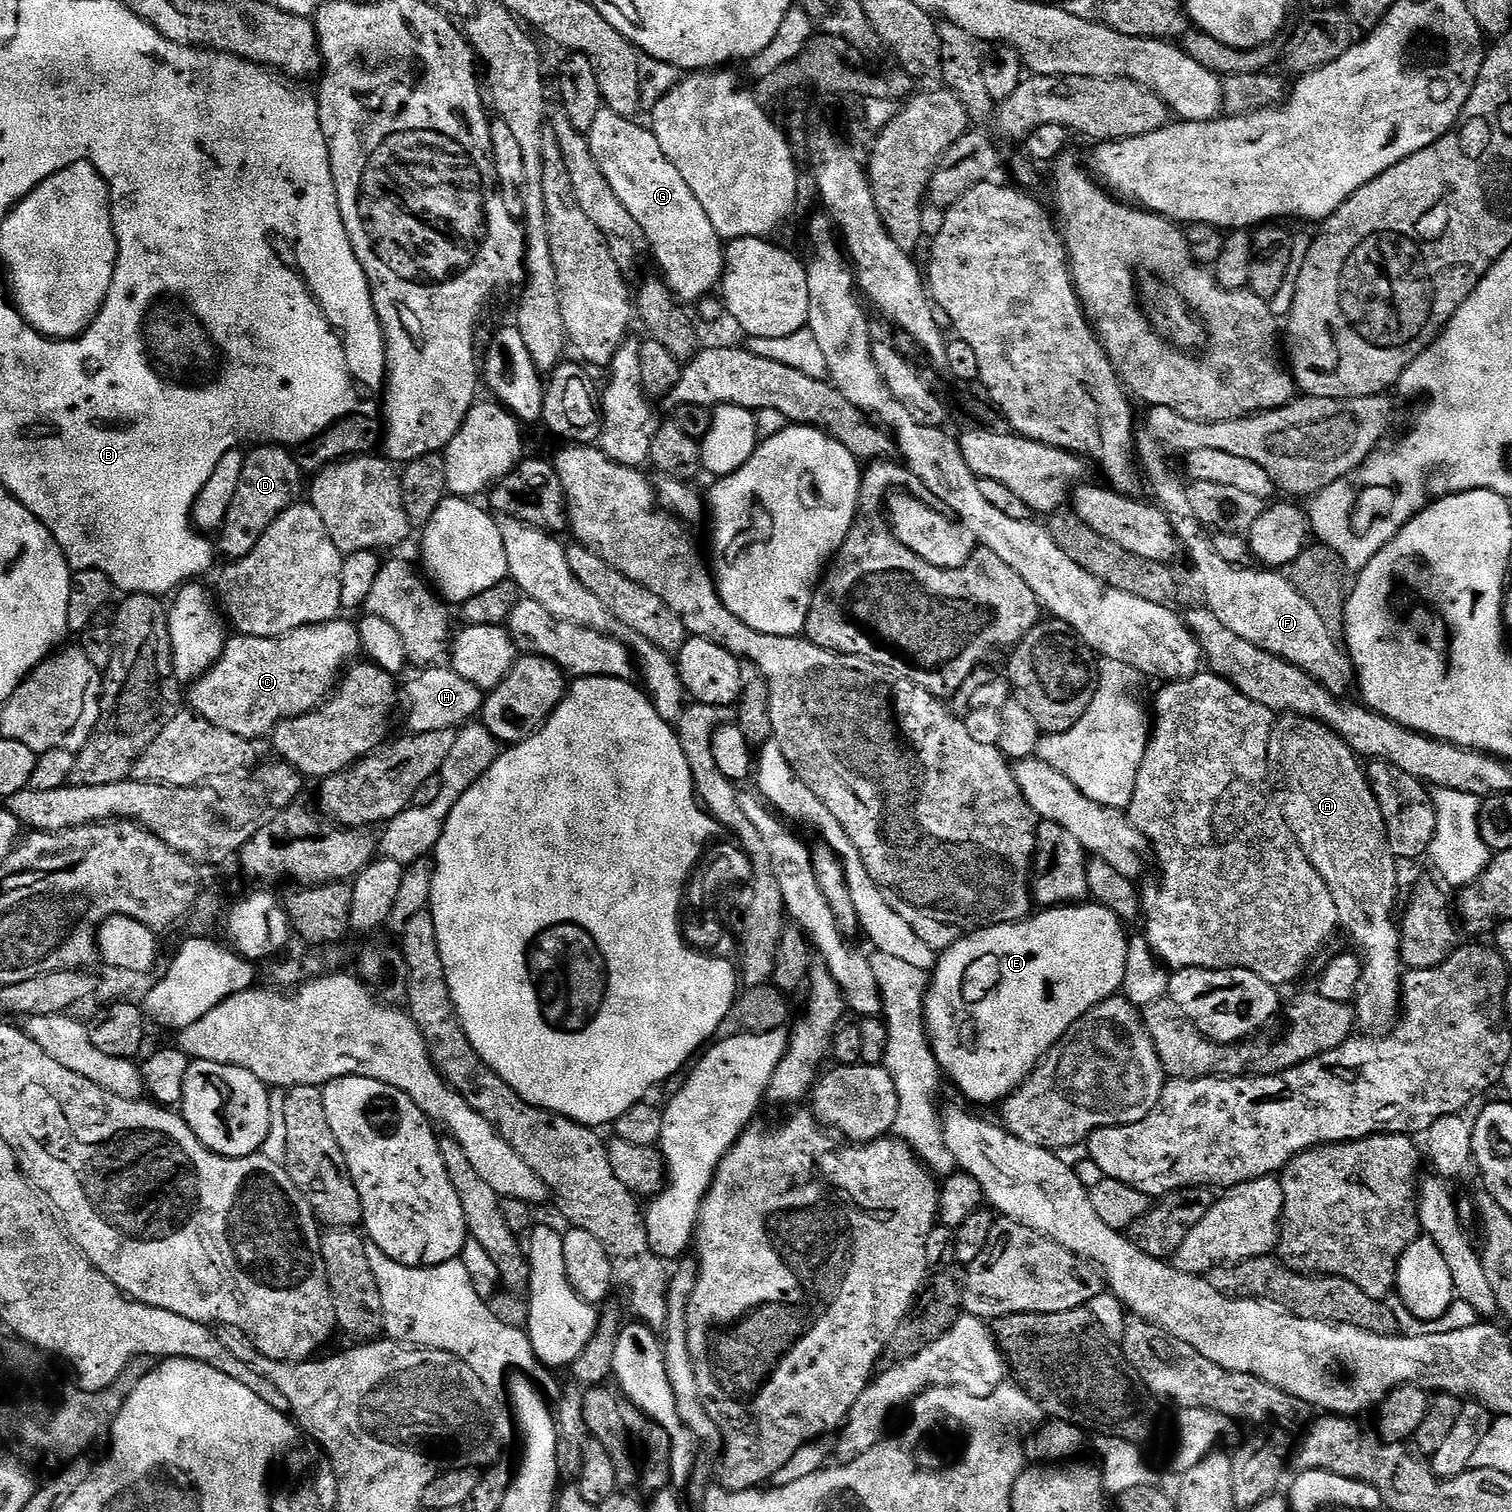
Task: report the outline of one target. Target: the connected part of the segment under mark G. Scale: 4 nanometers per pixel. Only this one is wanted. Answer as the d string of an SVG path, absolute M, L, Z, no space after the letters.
M601 108L594 126L590 126L587 138L594 158L606 174L606 182L614 186L618 202L634 214L638 226L648 239L651 255L656 255L660 263L663 279L666 281L673 297L681 301L700 302L721 283L724 275L725 245L720 236L710 226L702 202L690 194L690 186L682 182L682 174L662 154L658 138L647 127L644 128L635 119L614 114L608 108Z

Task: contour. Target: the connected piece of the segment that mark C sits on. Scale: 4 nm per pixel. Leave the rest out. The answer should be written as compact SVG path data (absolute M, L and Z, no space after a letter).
M337 618L326 624L299 628L290 634L274 638L233 635L225 646L219 662L191 685L191 711L222 730L230 730L230 734L238 734L242 738L256 742L259 741L259 736L267 737L271 734L282 721L320 707L329 693L337 687L345 669L362 652L359 627L353 621L351 624L344 619Z

